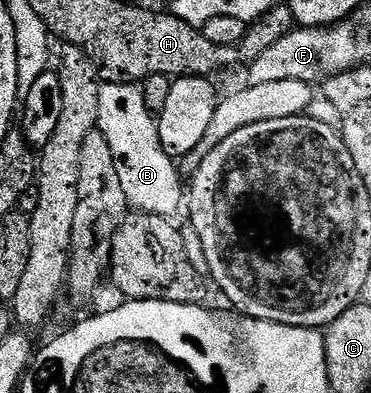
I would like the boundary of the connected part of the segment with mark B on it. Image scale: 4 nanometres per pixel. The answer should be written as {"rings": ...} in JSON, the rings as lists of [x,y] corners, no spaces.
{"rings":[[[102,83],[97,130],[102,131],[104,137],[108,137],[108,145],[112,145],[120,185],[124,185],[126,202],[135,212],[174,217],[181,207],[183,210],[184,183],[182,187],[179,164],[164,151],[155,112],[144,105],[144,93],[139,84]]]}

